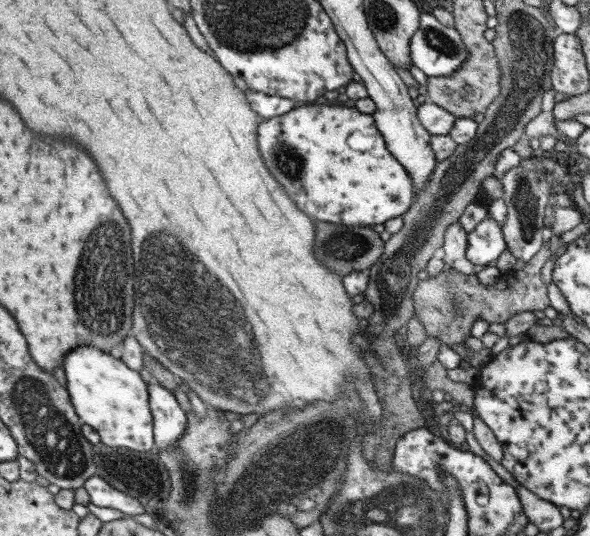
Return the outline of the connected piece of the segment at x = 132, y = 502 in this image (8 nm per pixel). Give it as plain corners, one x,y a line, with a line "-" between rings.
94,474
90,476
84,481
82,487
89,495
89,502
96,507
117,509
121,511
125,517
140,515
144,512
138,499
118,491
116,487
112,487
109,483
106,483
100,475

